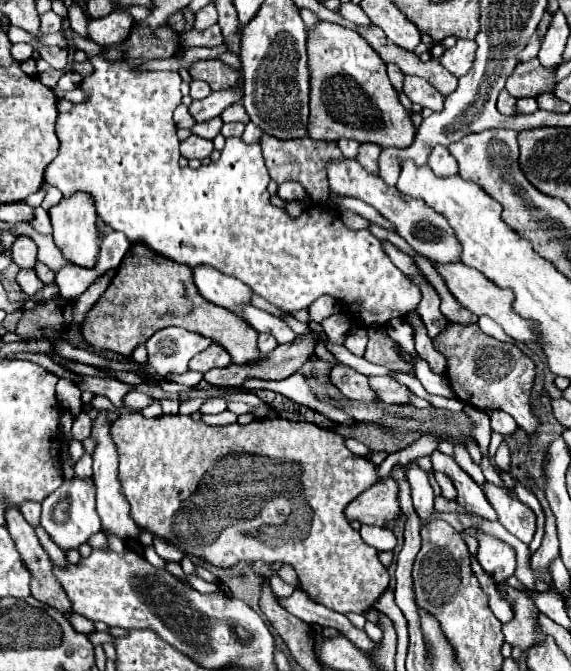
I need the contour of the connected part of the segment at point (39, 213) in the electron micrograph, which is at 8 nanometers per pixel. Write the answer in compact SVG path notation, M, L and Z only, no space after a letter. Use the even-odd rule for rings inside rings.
M39 206L39 208L33 208L33 218L31 218L31 226L39 232L39 234L51 234L51 222L49 222L49 214Z

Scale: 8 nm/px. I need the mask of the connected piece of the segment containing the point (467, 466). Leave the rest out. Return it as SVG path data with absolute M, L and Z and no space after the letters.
M447 438L447 440L454 445L454 459L457 464L465 470L477 484L481 485L486 479L480 467L473 462L467 449L460 444L453 443L453 438Z

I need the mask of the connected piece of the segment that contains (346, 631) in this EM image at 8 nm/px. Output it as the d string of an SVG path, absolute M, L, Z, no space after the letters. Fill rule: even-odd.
M297 588L289 598L279 600L279 604L281 604L287 612L291 612L293 616L301 618L303 622L307 622L307 624L311 624L311 626L319 624L319 626L329 626L329 628L339 630L345 638L349 638L349 640L351 640L357 648L361 648L363 652L373 652L373 650L379 646L377 642L373 642L373 640L367 636L365 630L353 626L345 614L333 612L333 610L329 610L329 608L323 608L321 604L313 602L301 588Z

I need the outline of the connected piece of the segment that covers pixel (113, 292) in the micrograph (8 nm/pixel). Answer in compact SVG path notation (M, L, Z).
M133 244L119 264L119 270L111 280L109 288L89 310L81 326L83 338L93 346L93 350L113 350L123 356L131 356L137 344L147 342L151 334L167 326L181 326L213 340L207 350L199 352L191 360L189 370L205 374L211 368L223 368L231 364L231 358L235 364L249 364L261 360L263 356L257 346L257 330L245 324L245 320L241 320L239 316L231 314L227 308L219 308L217 304L203 300L193 284L189 266L167 260L157 252L143 248L143 244Z

